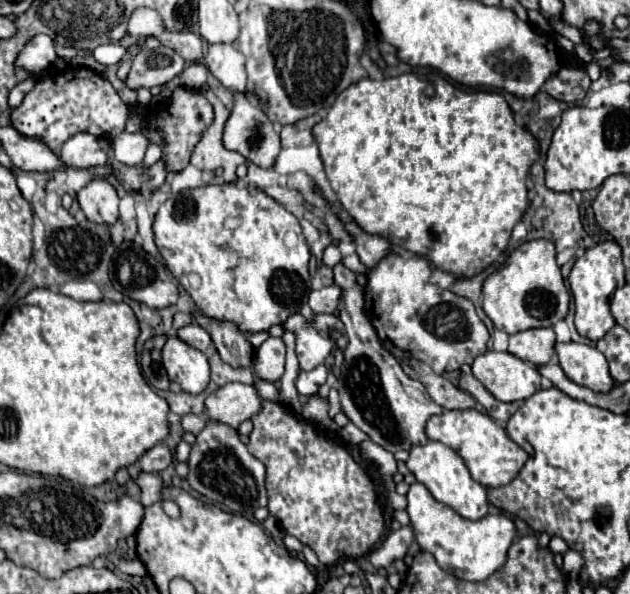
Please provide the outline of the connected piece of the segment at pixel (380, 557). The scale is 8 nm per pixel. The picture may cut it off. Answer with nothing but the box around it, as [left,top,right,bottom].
[368,526,414,570]

